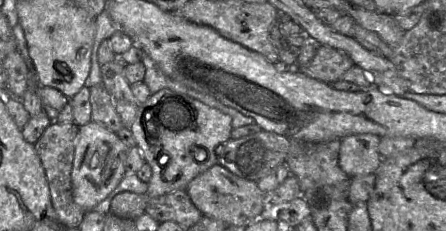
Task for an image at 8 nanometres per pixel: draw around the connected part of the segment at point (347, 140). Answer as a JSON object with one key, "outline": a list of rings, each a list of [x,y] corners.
{"outline":[[[375,134],[350,135],[341,140],[339,165],[350,177],[376,173],[383,161],[378,146],[381,137]]]}

